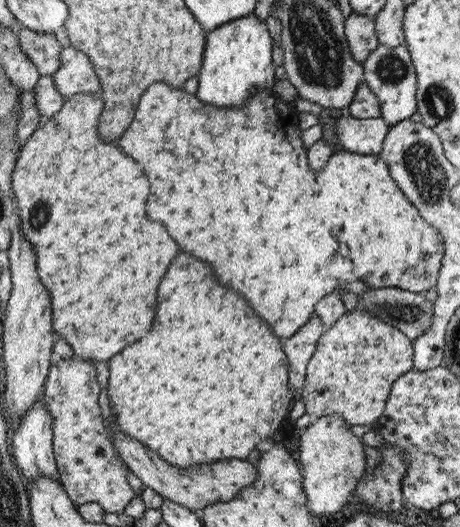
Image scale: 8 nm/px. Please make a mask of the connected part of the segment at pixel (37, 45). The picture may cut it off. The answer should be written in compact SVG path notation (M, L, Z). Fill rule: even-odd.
M20 27L17 29L18 47L36 67L38 75L51 75L60 67L58 52L64 48L52 35L34 33L30 29Z

